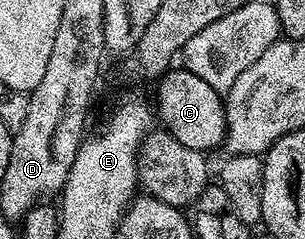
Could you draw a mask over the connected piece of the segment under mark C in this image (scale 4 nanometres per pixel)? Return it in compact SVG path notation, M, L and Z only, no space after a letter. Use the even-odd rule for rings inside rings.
M171 67L157 78L158 85L158 109L156 105L156 117L161 128L167 133L180 139L184 147L192 151L200 151L209 154L223 144L226 139L226 107L223 94L218 93L200 75L196 75L191 69L185 67Z

